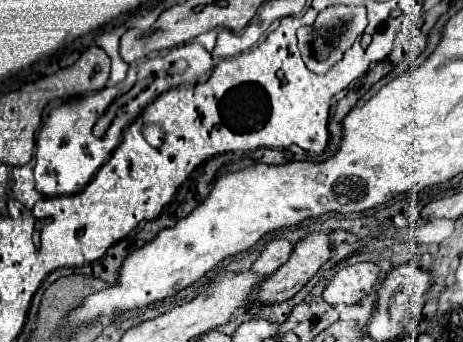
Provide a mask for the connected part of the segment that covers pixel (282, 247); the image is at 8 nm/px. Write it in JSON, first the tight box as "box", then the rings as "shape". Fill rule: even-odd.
{"box":[253,239,295,277],"shape":[[[275,239],[275,241],[271,241],[265,247],[263,255],[253,263],[255,273],[263,273],[267,277],[273,275],[283,263],[287,263],[287,259],[293,253],[293,247],[295,245],[291,241],[287,241],[287,239]]]}

